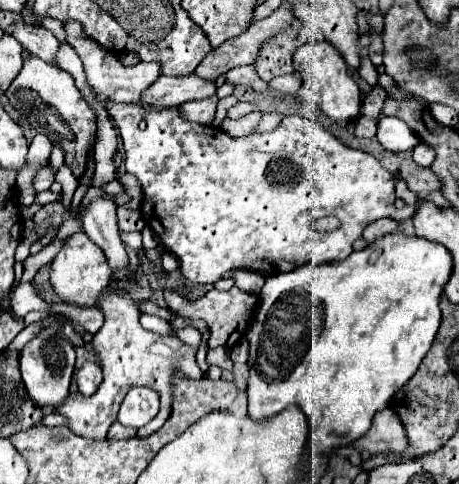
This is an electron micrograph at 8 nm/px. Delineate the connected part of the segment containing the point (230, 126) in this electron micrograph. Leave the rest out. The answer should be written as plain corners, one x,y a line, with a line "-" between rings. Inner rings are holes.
249,112
249,114
245,114
239,120
225,118
223,124
221,124
221,128
225,128
233,136
247,136
247,134
253,134
255,132
259,120
261,120
261,112

